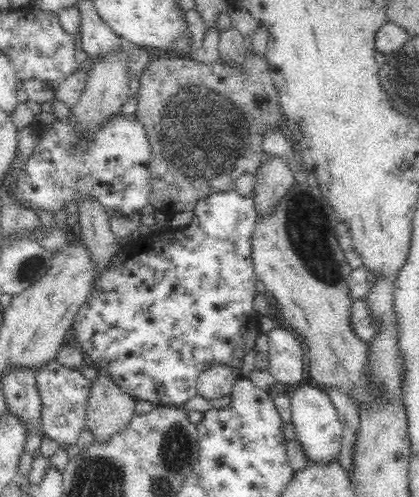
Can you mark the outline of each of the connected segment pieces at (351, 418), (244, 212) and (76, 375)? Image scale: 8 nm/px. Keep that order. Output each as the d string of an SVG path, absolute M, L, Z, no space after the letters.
M324 386L322 388L329 394L335 409L338 411L343 426L342 448L337 460L340 465L348 472L352 478L353 469L353 447L358 430L358 408L353 398L349 397L347 392L342 392L341 388L335 386Z
M235 188L226 192L214 193L205 199L198 199L193 213L193 219L188 226L158 232L147 231L131 243L123 245L112 263L102 273L97 287L91 290L83 306L76 313L71 326L70 337L78 347L83 349L87 361L95 367L103 368L124 392L134 396L137 400L148 400L155 406L174 405L180 407L187 400L194 398L197 395L196 380L198 375L214 365L222 364L226 367L232 367L236 376L242 378L240 371L244 357L250 350L255 350L256 337L260 333L260 315L254 310L254 297L257 295L254 283L257 278L252 266L250 246L250 236L252 236L257 216L253 197L242 196L240 192L236 192Z
M56 359L37 369L36 388L42 405L41 423L44 436L59 442L62 447L70 448L76 444L80 430L87 426L87 400L92 384L93 381L86 378L80 370L68 368Z

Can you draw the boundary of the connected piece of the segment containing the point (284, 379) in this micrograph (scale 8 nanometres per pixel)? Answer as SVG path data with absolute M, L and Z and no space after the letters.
M273 327L269 336L267 355L270 374L277 382L285 384L300 384L304 378L304 352L293 332L283 327Z

